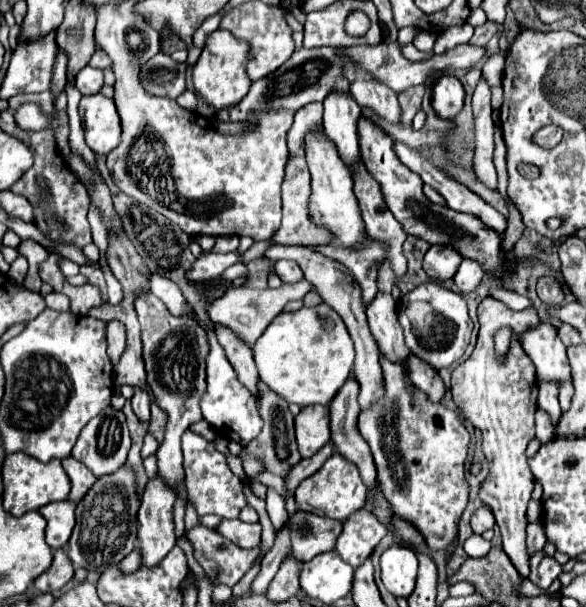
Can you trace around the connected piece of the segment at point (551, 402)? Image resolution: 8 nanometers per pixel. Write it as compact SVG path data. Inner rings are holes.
M539 382L539 408L547 410L547 414L551 414L551 418L553 418L553 424L557 424L557 420L561 416L561 408L559 408L559 400L557 400L557 384Z

